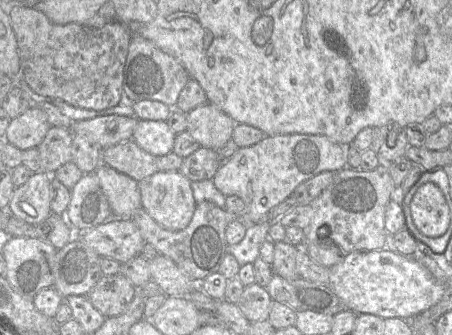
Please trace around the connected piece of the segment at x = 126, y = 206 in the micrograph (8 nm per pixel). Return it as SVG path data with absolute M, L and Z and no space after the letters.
M103 163L95 174L113 217L131 218L137 209L142 208L138 181Z

